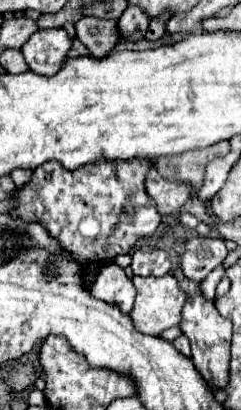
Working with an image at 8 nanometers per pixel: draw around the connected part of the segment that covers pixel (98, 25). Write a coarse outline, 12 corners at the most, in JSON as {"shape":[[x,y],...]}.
{"shape":[[83,17],[77,39],[101,59],[121,43],[117,21]]}

